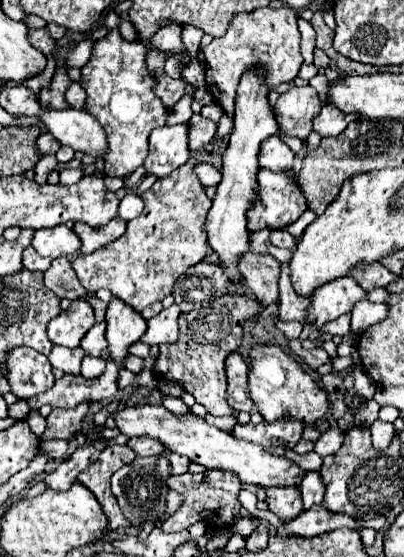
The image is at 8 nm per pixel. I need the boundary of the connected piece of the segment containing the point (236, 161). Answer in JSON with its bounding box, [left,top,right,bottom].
[206,71,278,285]

